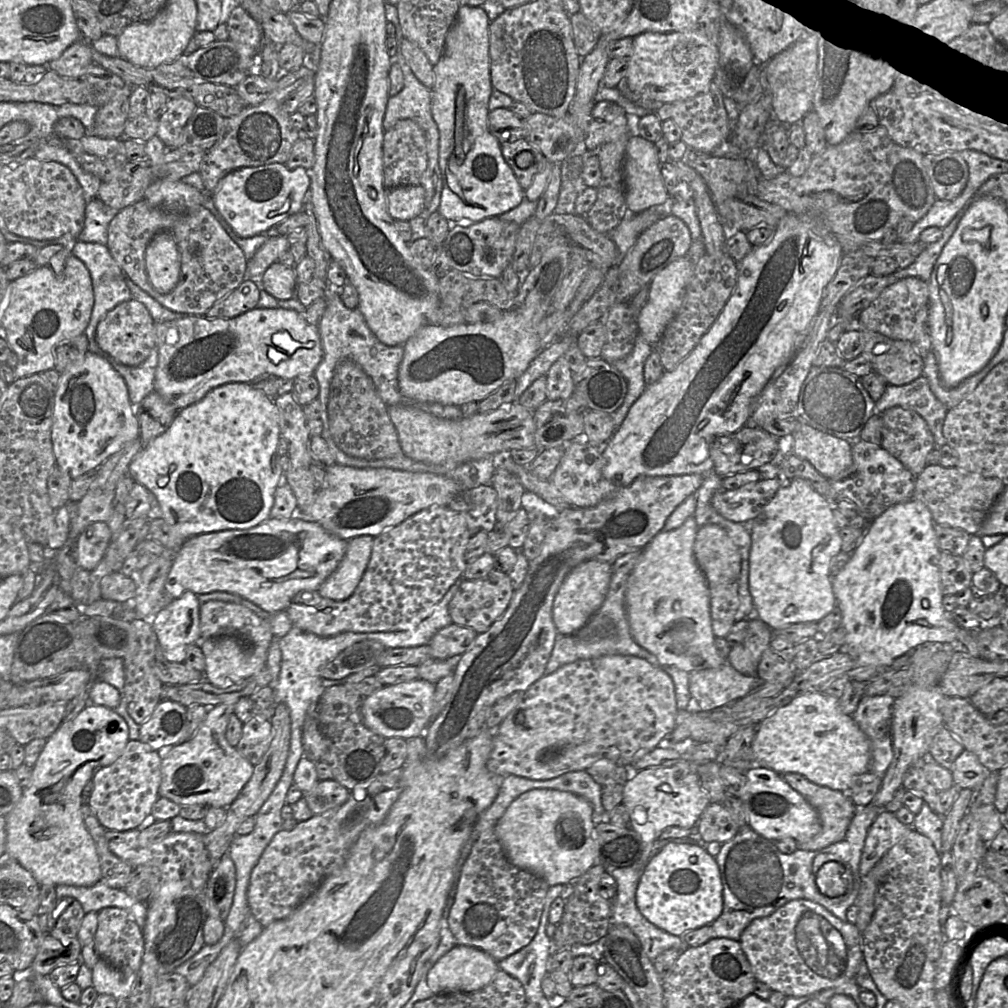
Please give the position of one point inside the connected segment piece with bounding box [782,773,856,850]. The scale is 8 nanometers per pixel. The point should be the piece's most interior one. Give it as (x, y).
(835, 809)

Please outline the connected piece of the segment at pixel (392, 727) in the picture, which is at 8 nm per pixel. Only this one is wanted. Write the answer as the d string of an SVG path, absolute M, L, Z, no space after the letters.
M417 678L382 688L367 697L363 697L361 714L364 724L384 738L401 737L410 740L419 735L433 720L433 698L435 684Z

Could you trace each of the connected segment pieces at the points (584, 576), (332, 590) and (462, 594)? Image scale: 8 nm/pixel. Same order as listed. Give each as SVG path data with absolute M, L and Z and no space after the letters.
M599 560L583 562L567 574L552 607L552 618L558 633L575 633L591 619L605 600L612 575L612 564Z
M361 535L347 541L338 567L318 588L322 597L343 601L353 594L369 563L373 540L370 535Z
M494 568L485 578L462 580L449 602L449 614L453 623L469 627L477 634L483 633L506 611L514 591L508 575Z

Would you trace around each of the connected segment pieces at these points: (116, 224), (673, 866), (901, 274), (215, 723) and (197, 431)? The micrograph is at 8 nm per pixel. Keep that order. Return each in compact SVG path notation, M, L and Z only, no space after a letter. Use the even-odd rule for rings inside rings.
M142 199L120 210L108 226L107 247L124 273L143 291L152 296L165 308L179 315L205 316L207 311L219 300L235 290L246 279L247 259L240 247L230 238L218 220L204 206L191 207L186 211L173 211L154 207ZM159 232L170 232L179 249L181 274L176 287L167 294L156 291L146 273L145 253L148 244Z
M668 842L646 865L637 887L636 905L649 922L675 936L712 924L723 910L723 885L715 857L707 852L704 845Z
M965 210L960 211L955 218L943 228L942 237L936 242L924 246L923 251L916 257L915 261L906 268L900 268L893 276L902 279L909 276L916 276L925 281L929 281L934 265L940 256L945 244L955 232Z
M235 704L209 707L207 716L194 736L165 750L162 758L162 781L159 796L185 806L201 804L228 808L253 774L254 766L236 747L229 744L226 731Z
M231 382L212 389L200 401L180 410L167 431L144 445L133 458L129 464L128 473L137 483L149 489L156 496L163 519L178 534L179 549L190 537L229 529L249 529L270 518L276 489L285 477L285 472L280 465L281 456L277 452L280 438L279 413L274 399L254 389L250 383Z

